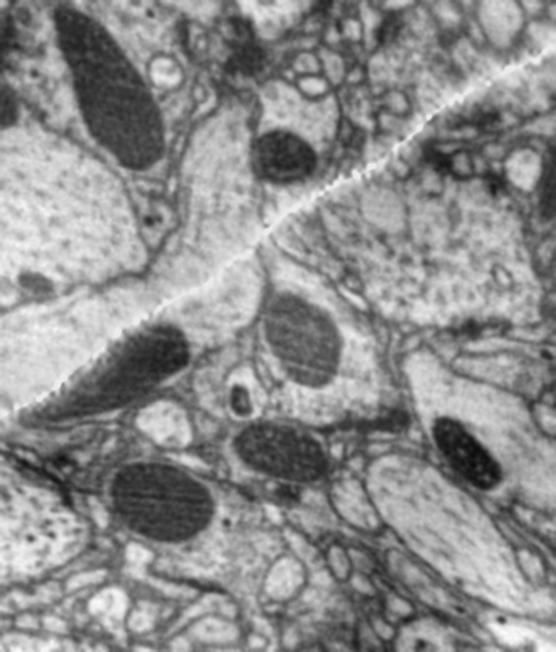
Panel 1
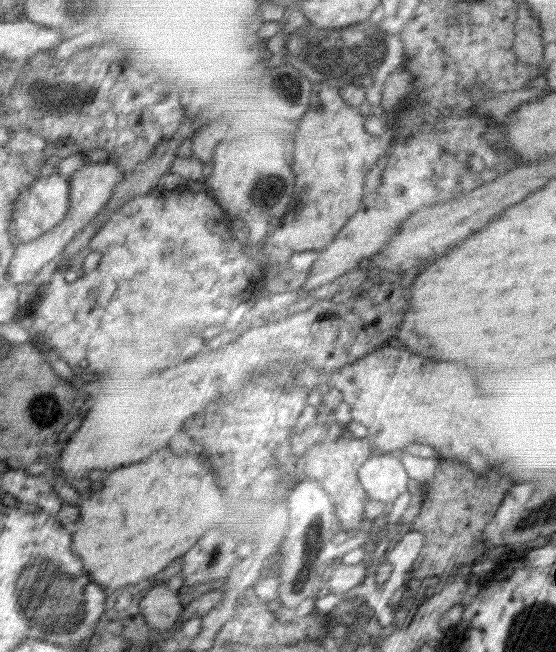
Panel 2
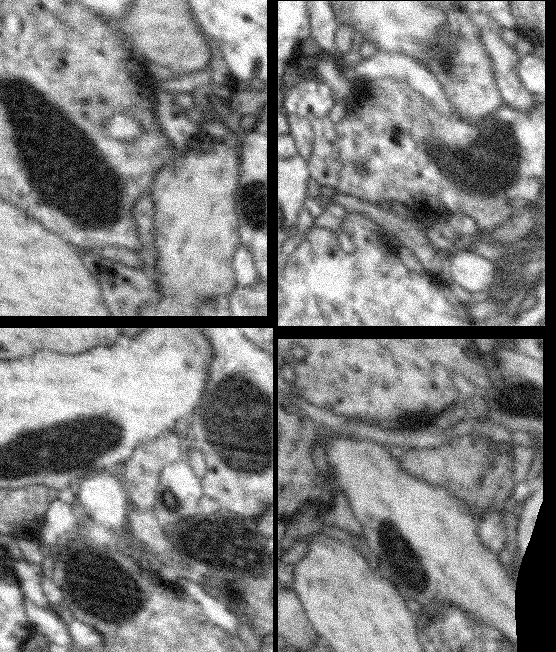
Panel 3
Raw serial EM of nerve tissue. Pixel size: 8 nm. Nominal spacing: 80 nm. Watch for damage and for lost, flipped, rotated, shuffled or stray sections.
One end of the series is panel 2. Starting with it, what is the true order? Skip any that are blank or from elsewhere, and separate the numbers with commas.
2, 3, 1

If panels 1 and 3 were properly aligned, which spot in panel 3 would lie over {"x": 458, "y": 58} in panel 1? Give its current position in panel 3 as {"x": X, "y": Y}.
{"x": 427, "y": 139}

